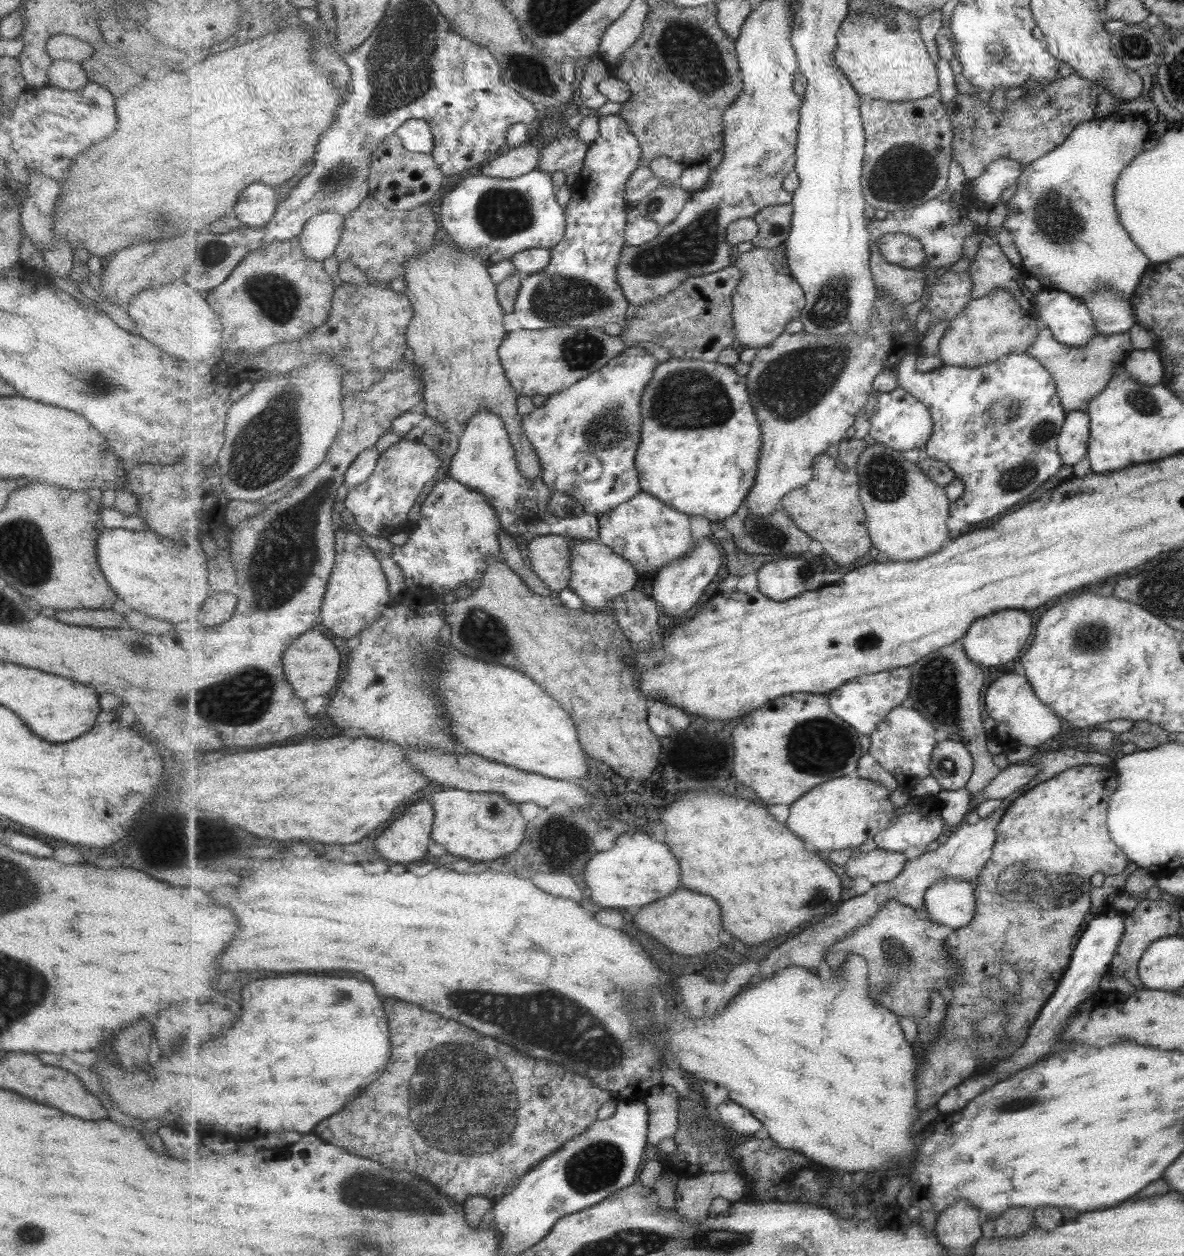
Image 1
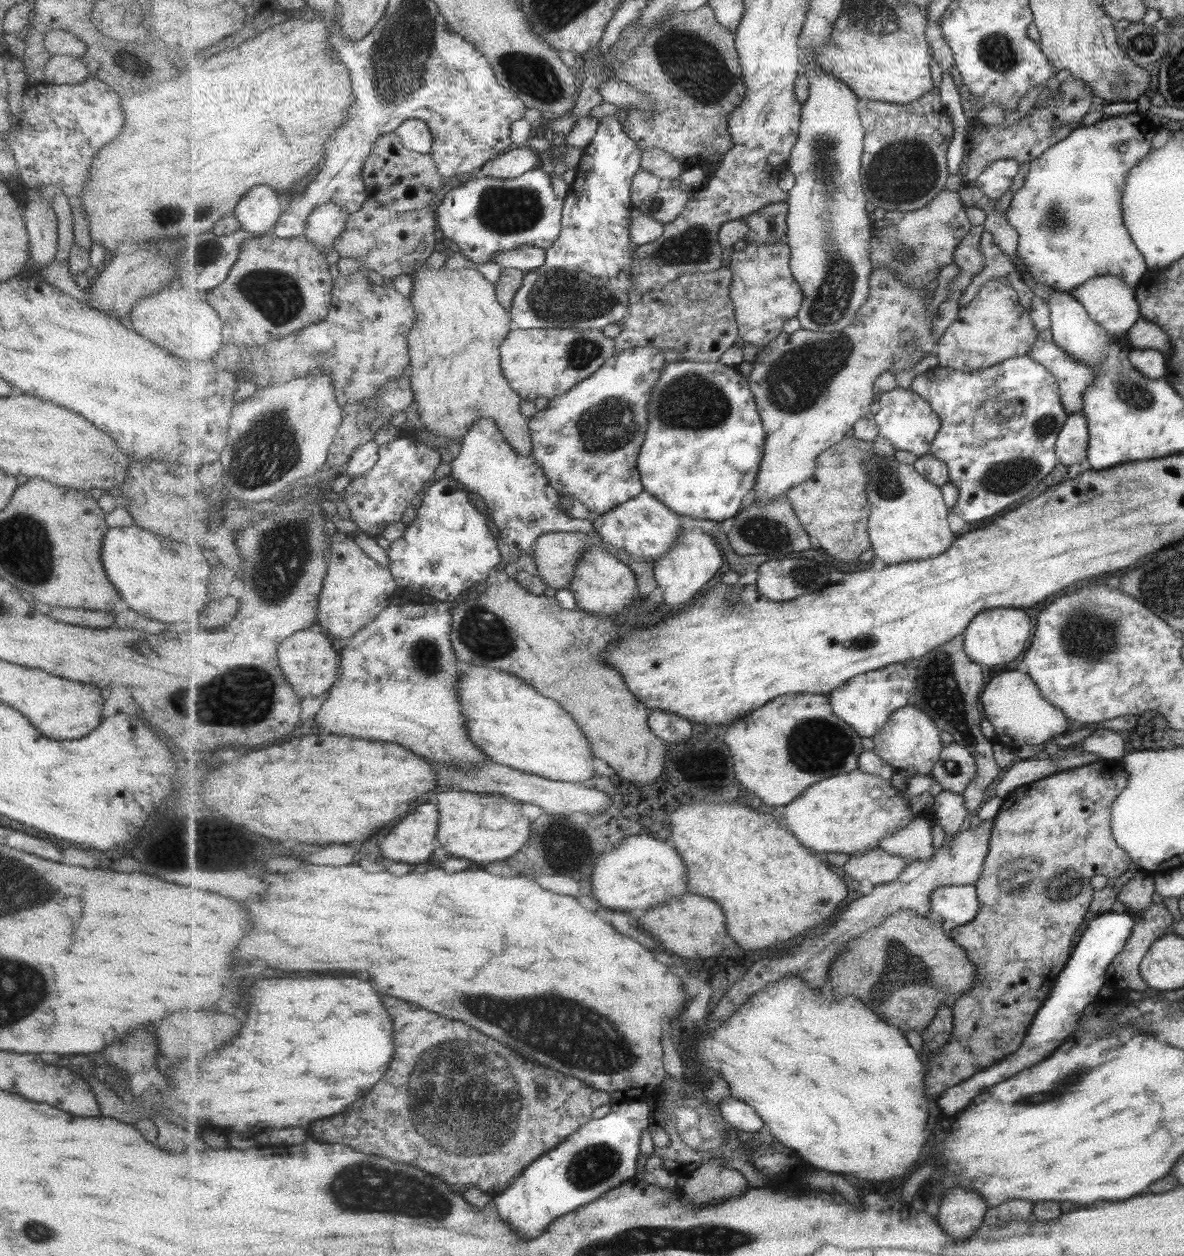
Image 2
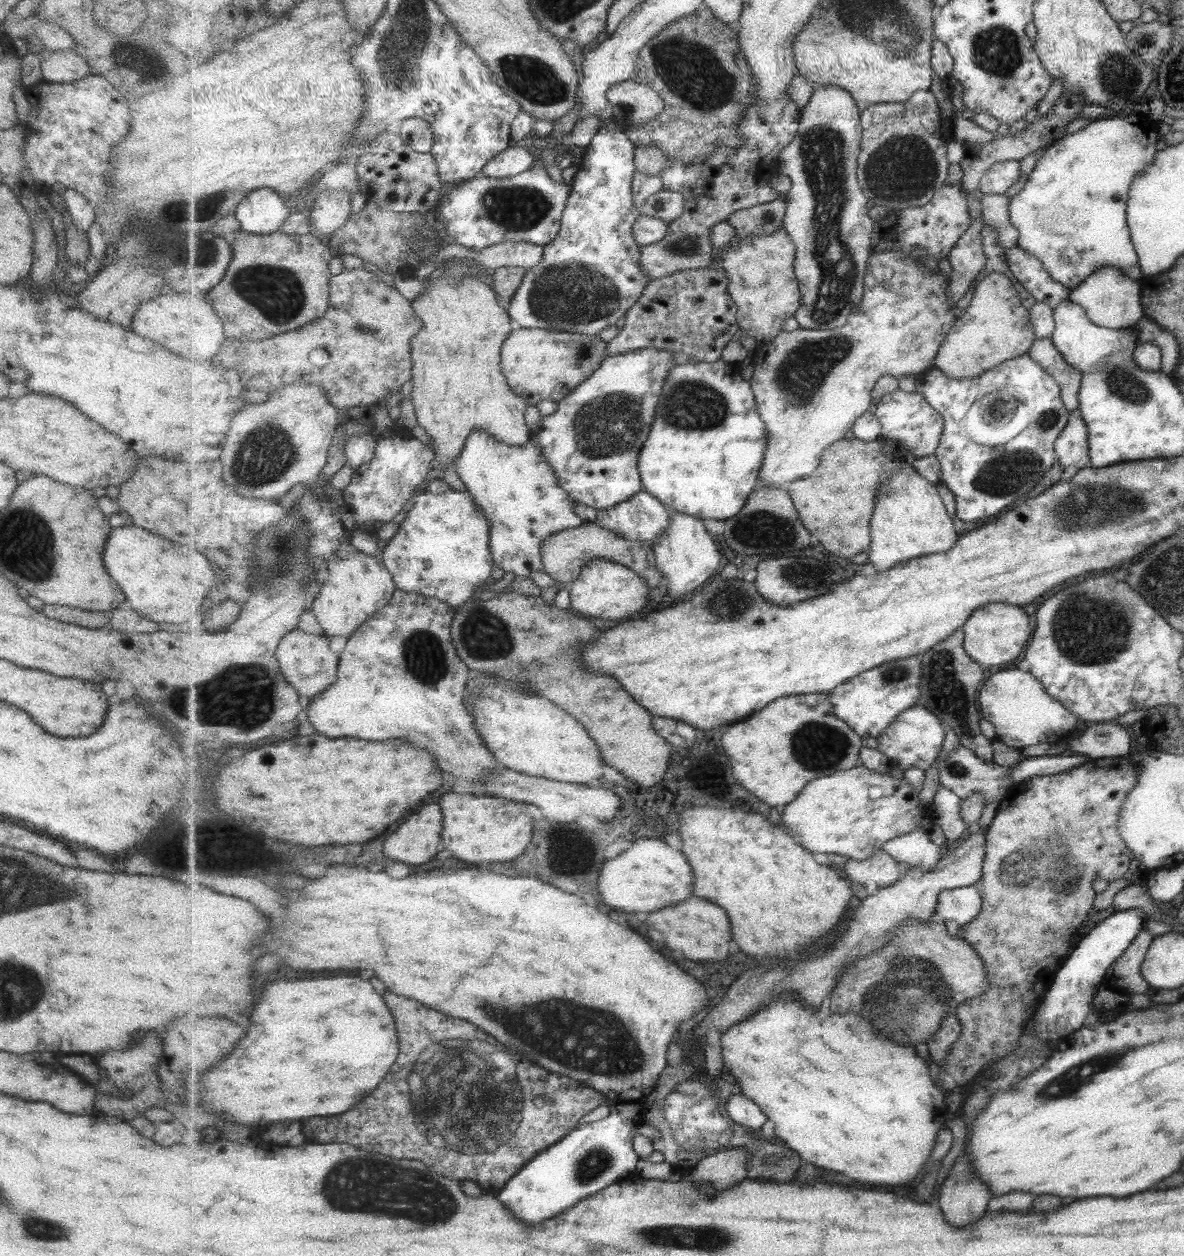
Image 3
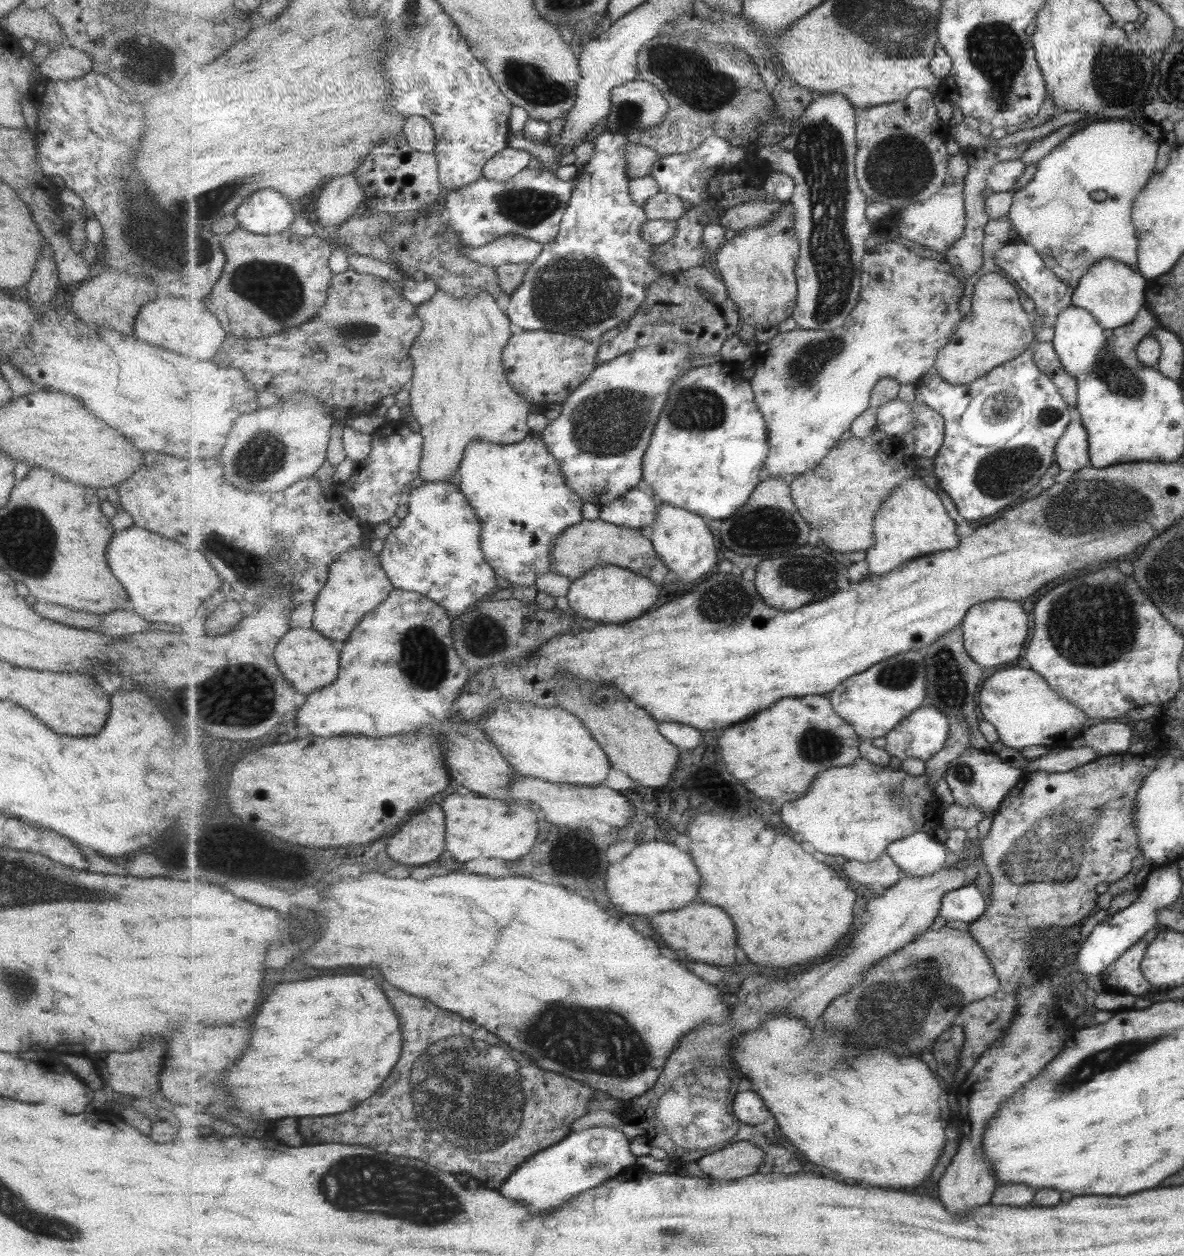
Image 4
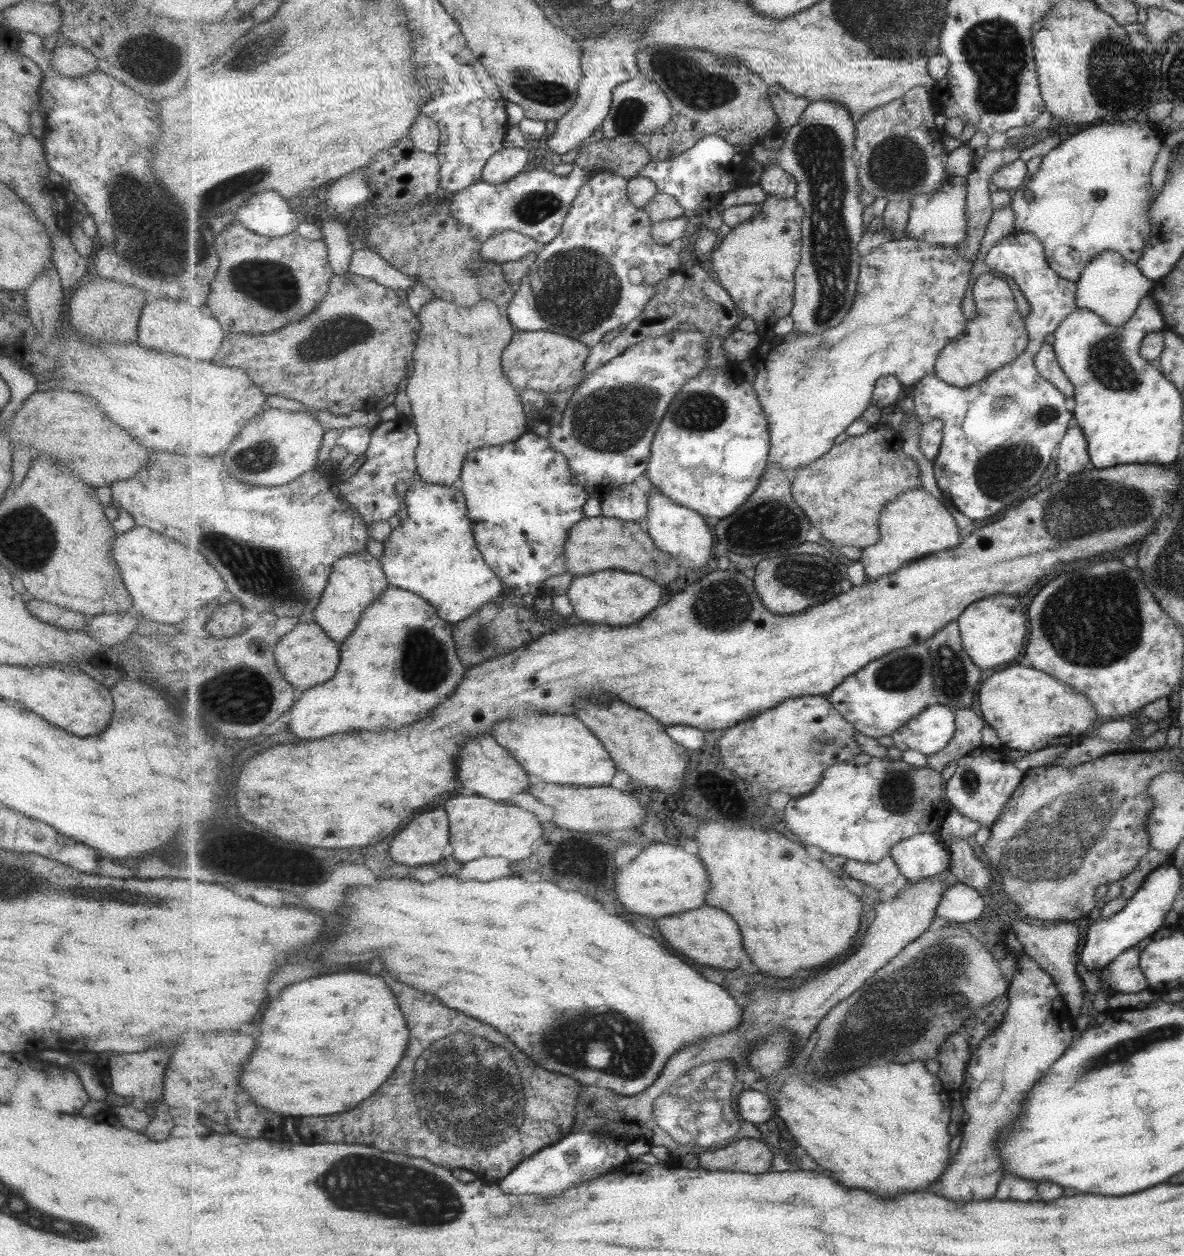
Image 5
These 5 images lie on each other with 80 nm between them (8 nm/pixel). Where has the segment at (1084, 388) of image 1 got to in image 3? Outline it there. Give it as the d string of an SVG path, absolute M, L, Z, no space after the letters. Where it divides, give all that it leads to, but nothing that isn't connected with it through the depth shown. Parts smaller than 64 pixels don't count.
M1049 338L1035 339L1027 354L1058 384L1062 404L1067 410L1078 408L1078 388L1082 373L1066 363L1061 353L1054 347L1054 343Z

